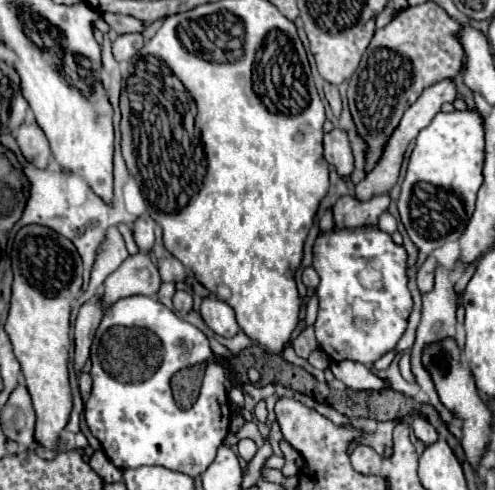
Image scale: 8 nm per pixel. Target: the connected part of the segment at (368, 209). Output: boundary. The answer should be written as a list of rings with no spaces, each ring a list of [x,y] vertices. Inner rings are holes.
[[[344,195],[334,205],[336,227],[360,227],[364,223],[378,223],[378,217],[388,209],[390,195],[374,195],[368,201],[360,201],[354,195]]]

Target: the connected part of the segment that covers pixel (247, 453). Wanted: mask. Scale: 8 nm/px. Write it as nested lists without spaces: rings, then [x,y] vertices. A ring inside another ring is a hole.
[[[242,439],[238,443],[238,453],[240,453],[240,457],[244,461],[250,461],[256,455],[256,451],[258,451],[258,447],[256,447],[256,443],[252,439]]]

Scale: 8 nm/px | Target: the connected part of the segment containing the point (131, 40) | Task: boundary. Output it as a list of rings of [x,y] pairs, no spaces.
[[[124,33],[118,35],[118,39],[112,43],[112,51],[118,61],[126,61],[132,59],[142,49],[142,45],[144,45],[142,33]]]

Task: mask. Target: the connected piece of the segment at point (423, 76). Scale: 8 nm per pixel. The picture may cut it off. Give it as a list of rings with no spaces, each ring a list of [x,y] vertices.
[[[434,1],[406,7],[398,11],[386,27],[376,29],[348,85],[350,113],[358,135],[368,147],[364,167],[366,173],[378,165],[388,139],[402,121],[404,111],[420,97],[422,89],[426,89],[430,83],[436,83],[438,79],[456,77],[464,59],[464,47],[458,39],[460,31],[462,23],[452,19]]]

